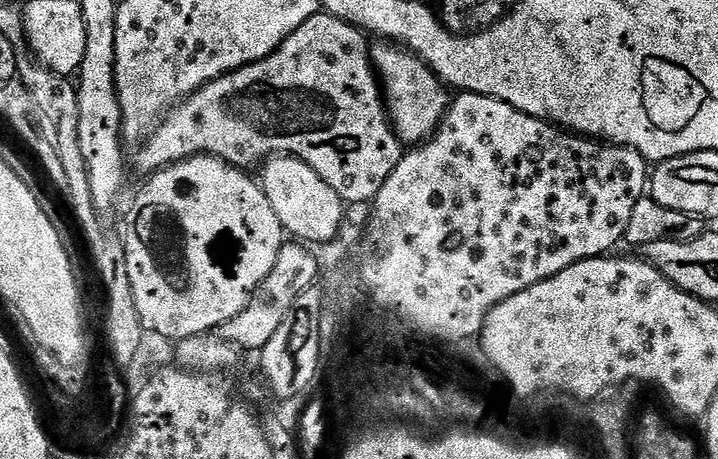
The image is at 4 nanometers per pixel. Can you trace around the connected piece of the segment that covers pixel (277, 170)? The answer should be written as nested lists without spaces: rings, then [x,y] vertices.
[[[281,154],[271,157],[263,168],[264,173],[258,176],[259,183],[289,237],[312,246],[321,246],[341,235],[346,202],[333,188],[326,186],[326,182],[322,182],[322,178],[318,178],[318,174],[314,174],[306,162],[297,156]]]

